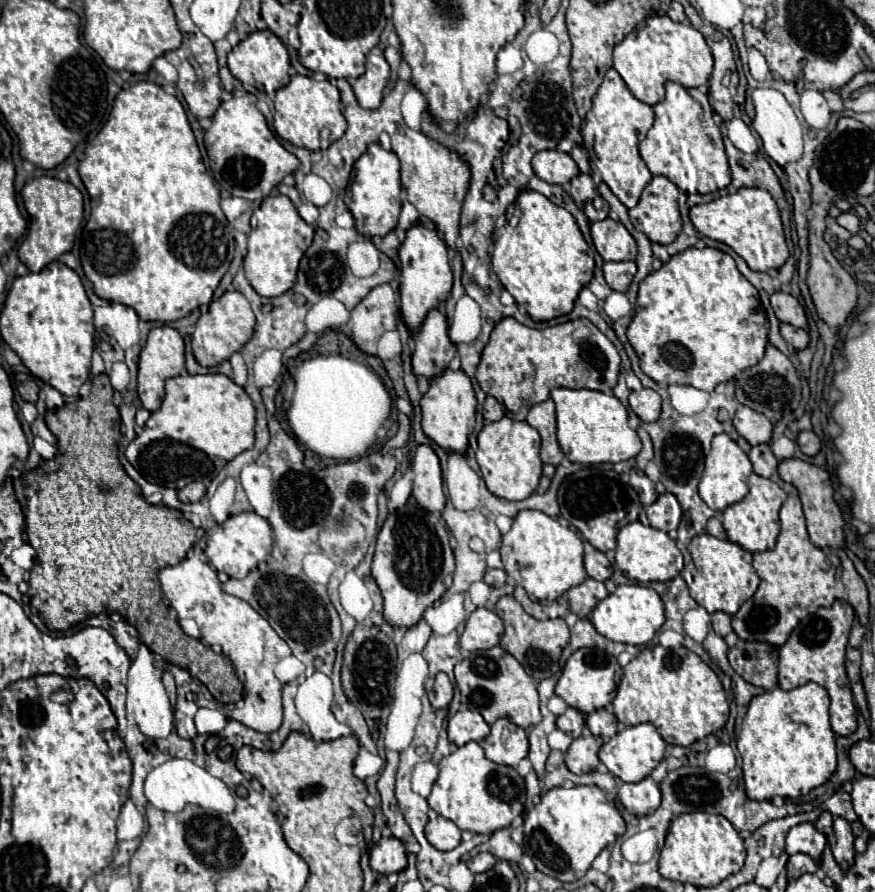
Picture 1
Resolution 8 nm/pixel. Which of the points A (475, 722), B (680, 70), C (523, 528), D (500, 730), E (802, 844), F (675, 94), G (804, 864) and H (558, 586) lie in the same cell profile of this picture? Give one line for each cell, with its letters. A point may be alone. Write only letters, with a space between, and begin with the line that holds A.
A
B
C H
D
E
F
G

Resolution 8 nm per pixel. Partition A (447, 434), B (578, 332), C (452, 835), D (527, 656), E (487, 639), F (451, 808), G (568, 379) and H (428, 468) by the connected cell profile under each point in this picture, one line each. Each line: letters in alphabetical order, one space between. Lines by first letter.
A
B G
C
D
E
F
H

